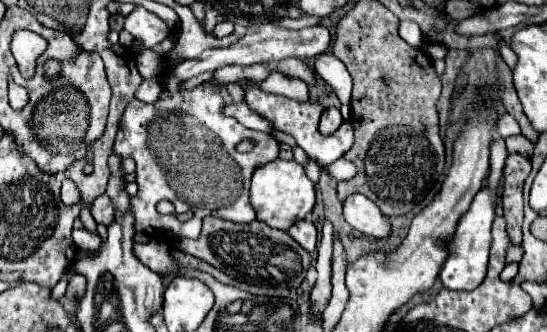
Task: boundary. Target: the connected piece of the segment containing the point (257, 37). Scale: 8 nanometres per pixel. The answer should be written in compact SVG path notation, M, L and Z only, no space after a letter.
M255 23L247 27L247 33L241 35L233 45L229 47L221 47L221 49L207 49L203 51L199 57L195 59L187 59L183 63L179 63L175 67L175 77L181 77L181 81L187 81L203 71L215 71L223 65L255 65L255 63L265 63L265 61L273 61L273 59L285 59L285 57L299 57L299 59L309 59L309 57L317 57L321 53L325 53L329 49L331 43L331 33L329 29L315 25L315 27L305 27L299 31L289 31L289 29L281 29L271 25L263 25L263 23Z

